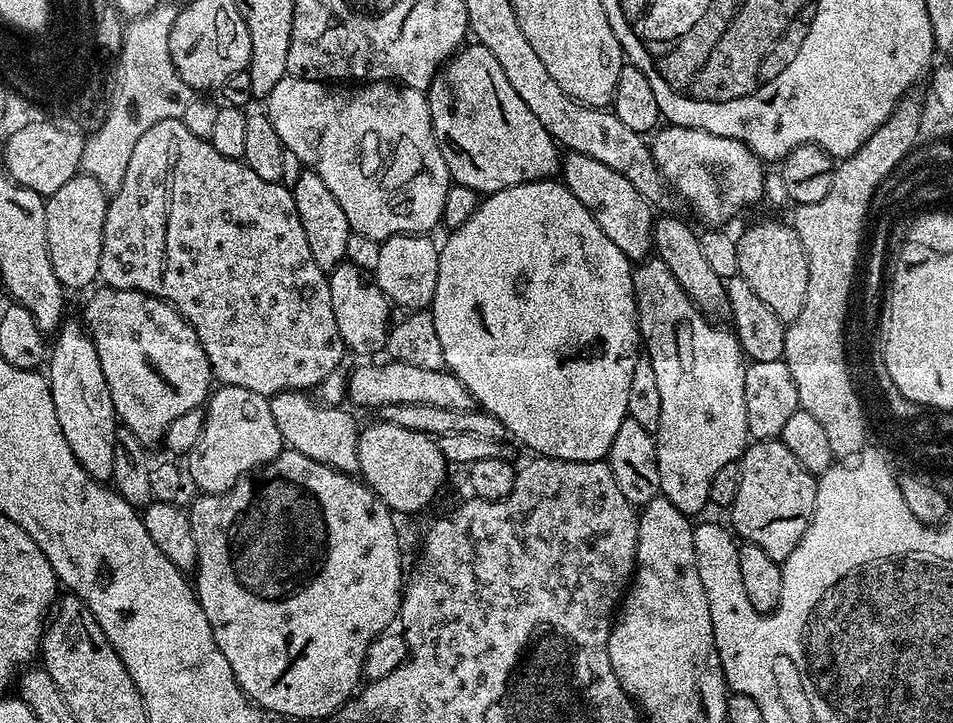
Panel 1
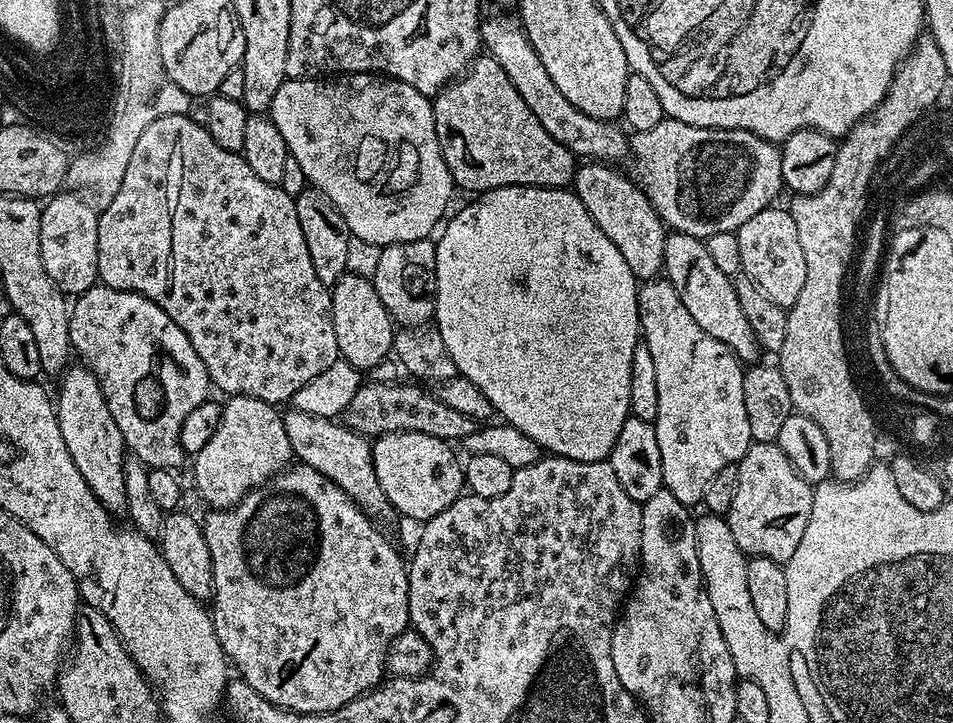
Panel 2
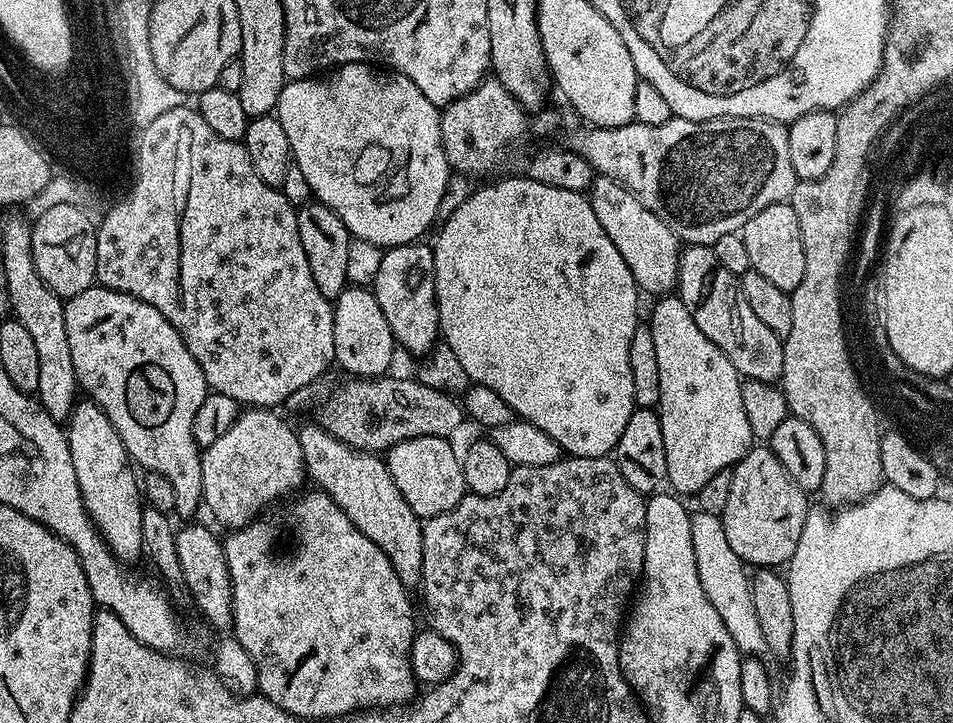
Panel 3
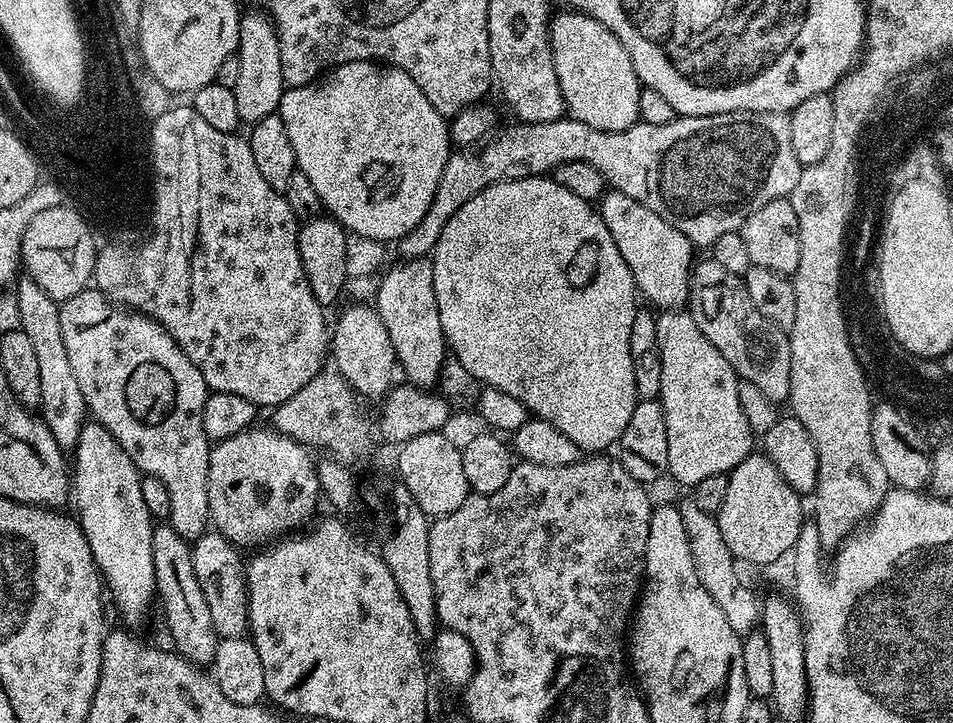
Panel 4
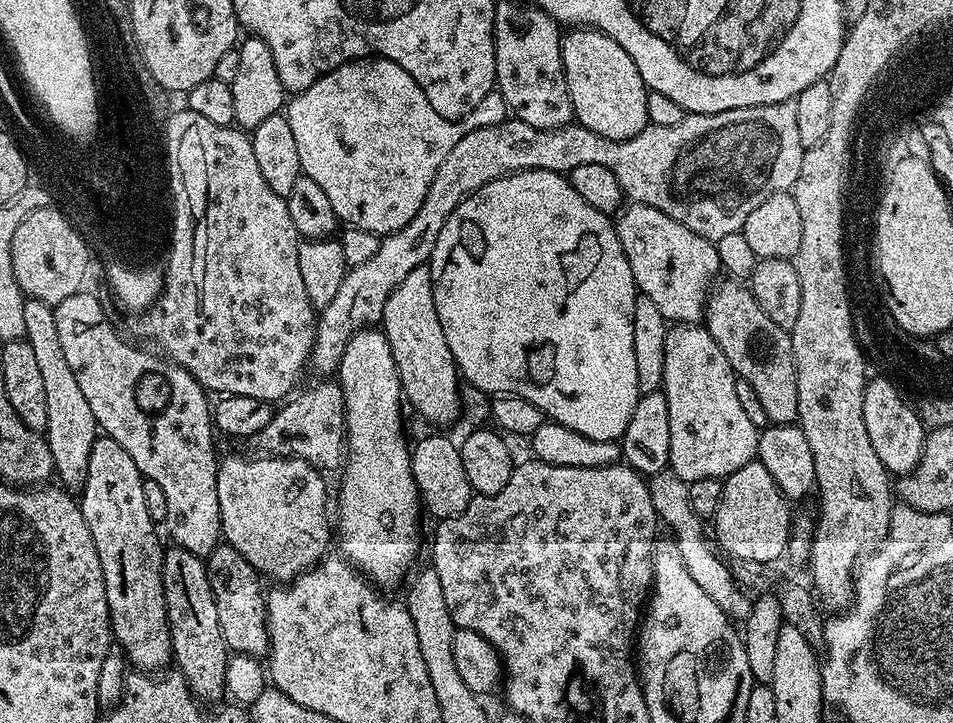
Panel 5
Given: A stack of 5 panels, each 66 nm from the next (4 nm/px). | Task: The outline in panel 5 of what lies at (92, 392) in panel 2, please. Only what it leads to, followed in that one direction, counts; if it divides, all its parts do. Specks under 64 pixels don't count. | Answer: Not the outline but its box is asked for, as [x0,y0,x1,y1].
[78,434,173,672]

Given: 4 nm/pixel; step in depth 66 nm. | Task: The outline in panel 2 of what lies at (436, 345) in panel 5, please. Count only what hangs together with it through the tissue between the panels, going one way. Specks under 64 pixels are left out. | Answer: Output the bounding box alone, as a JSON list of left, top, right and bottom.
[370,239,436,329]

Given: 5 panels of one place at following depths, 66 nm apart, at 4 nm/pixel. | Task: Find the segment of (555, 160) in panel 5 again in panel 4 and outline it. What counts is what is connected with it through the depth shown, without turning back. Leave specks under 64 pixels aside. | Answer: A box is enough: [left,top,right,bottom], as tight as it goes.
[398,112,802,257]

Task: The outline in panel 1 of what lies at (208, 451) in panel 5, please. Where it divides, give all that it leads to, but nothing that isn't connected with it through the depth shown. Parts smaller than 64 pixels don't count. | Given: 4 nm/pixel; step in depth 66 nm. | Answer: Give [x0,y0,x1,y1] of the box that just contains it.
[82,286,214,446]

